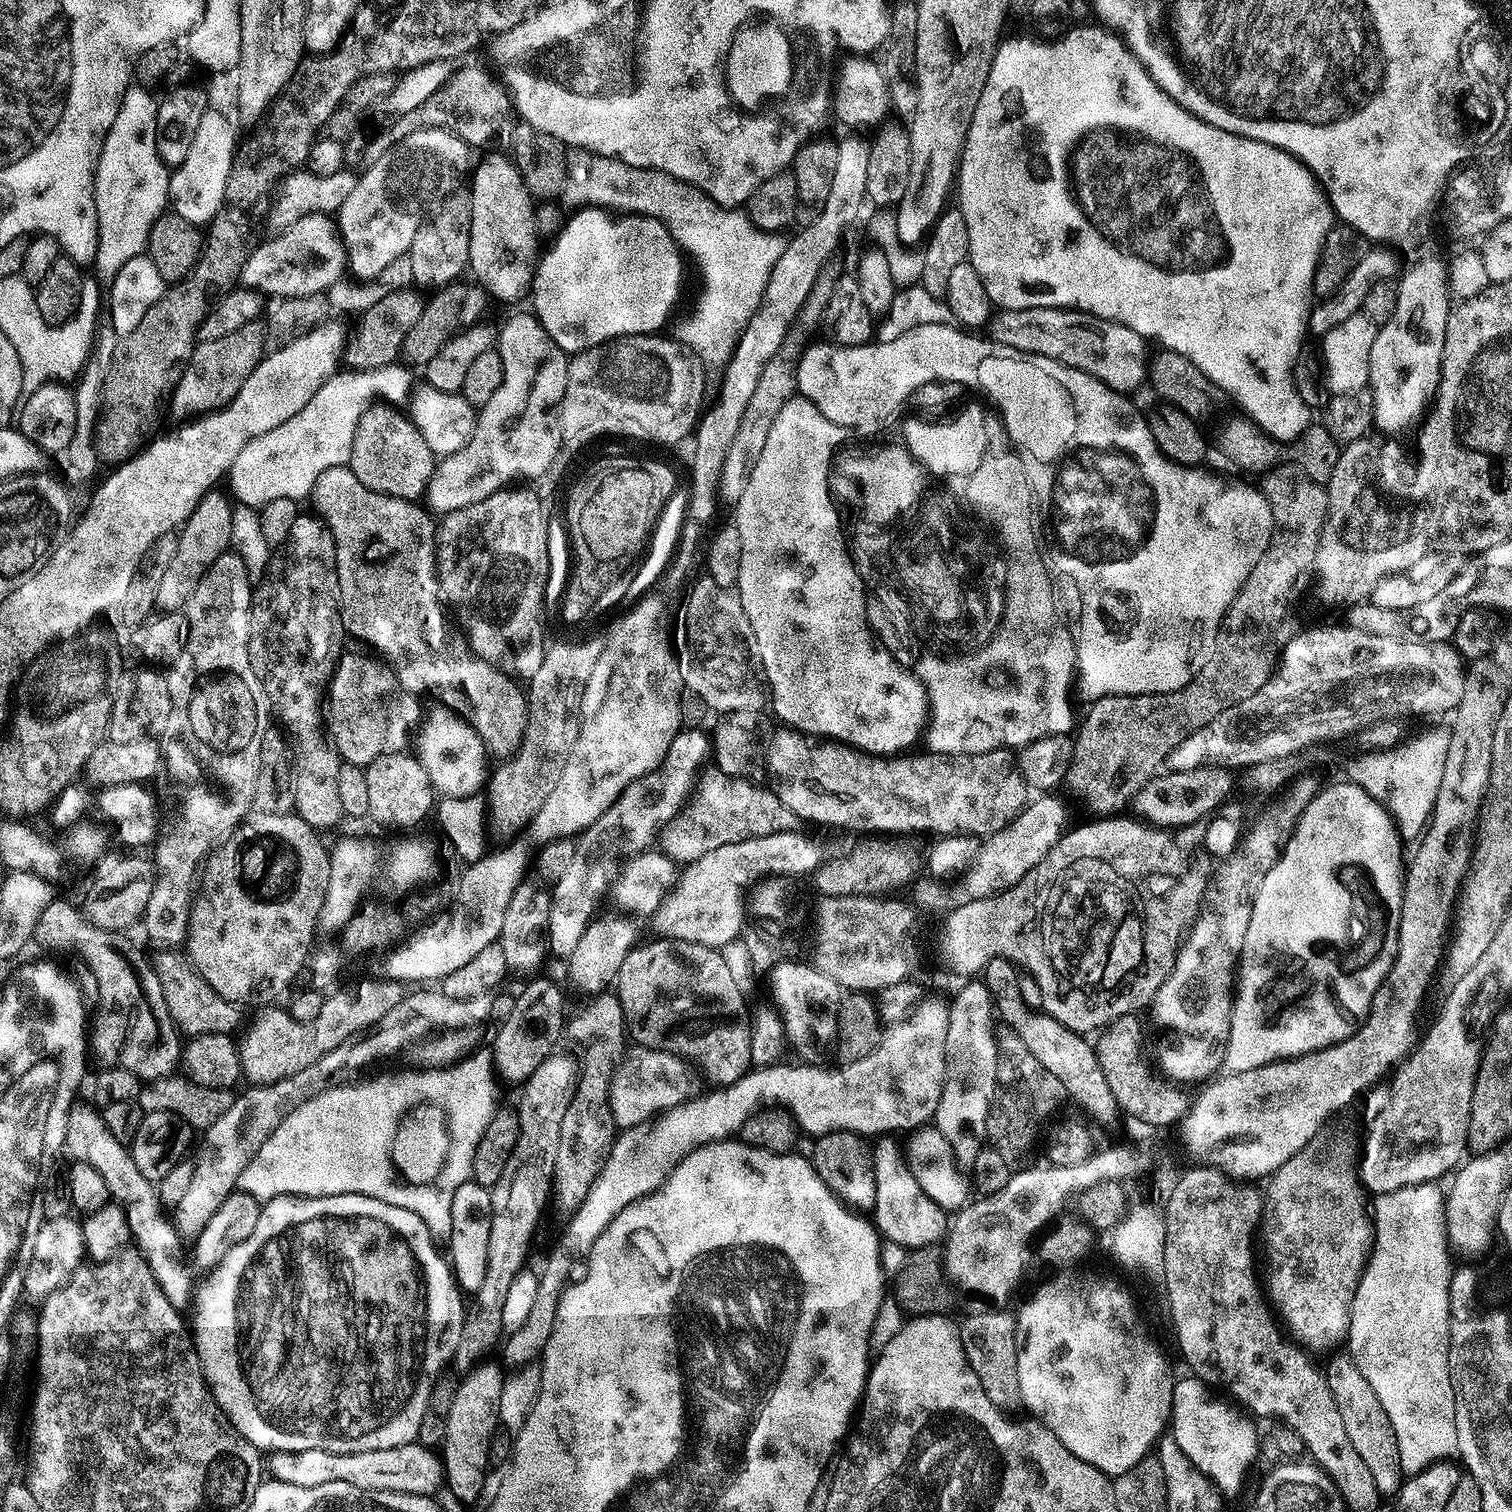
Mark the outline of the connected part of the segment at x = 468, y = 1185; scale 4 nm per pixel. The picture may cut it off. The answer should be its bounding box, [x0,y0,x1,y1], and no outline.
[446,1179,492,1294]

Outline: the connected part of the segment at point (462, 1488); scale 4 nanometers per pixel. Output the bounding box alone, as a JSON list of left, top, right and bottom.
[442,1363,506,1500]

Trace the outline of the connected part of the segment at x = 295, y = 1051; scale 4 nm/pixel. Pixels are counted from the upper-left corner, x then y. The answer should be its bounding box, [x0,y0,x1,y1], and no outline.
[239,978,406,1085]

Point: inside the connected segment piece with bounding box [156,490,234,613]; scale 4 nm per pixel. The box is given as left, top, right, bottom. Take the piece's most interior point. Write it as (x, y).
(206, 534)

